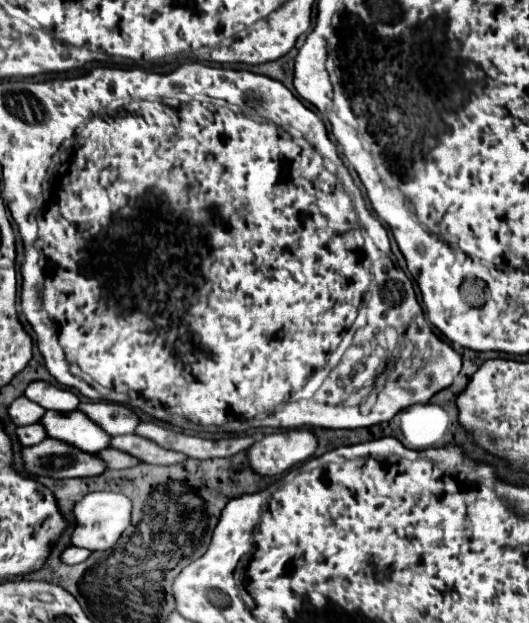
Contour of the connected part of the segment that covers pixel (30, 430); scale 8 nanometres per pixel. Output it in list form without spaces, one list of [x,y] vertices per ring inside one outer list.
[[[40,422],[30,424],[30,426],[20,426],[20,428],[16,428],[16,434],[18,434],[18,440],[20,440],[22,446],[34,446],[34,444],[38,444],[46,438],[44,426]]]

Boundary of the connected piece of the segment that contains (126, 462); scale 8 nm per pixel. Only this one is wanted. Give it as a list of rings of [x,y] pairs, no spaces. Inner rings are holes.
[[[104,448],[104,450],[98,452],[98,456],[108,462],[108,468],[110,468],[110,470],[132,468],[132,466],[140,464],[140,460],[136,460],[136,456],[128,456],[126,452],[120,452],[118,448]]]

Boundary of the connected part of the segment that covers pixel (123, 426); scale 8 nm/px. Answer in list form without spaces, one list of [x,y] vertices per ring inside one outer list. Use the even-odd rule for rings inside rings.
[[[82,402],[80,410],[112,436],[134,434],[140,424],[140,418],[134,410],[116,402]]]

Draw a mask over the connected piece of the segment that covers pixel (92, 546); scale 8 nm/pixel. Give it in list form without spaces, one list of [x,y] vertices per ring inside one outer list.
[[[92,492],[76,502],[74,508],[76,528],[72,534],[72,544],[78,544],[88,550],[110,550],[118,544],[122,532],[132,522],[132,502],[120,492]]]

